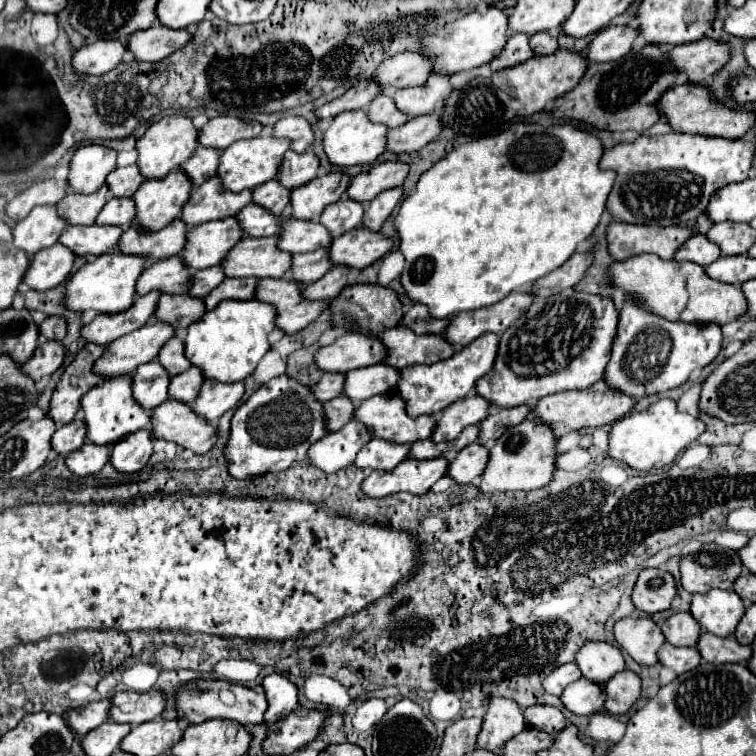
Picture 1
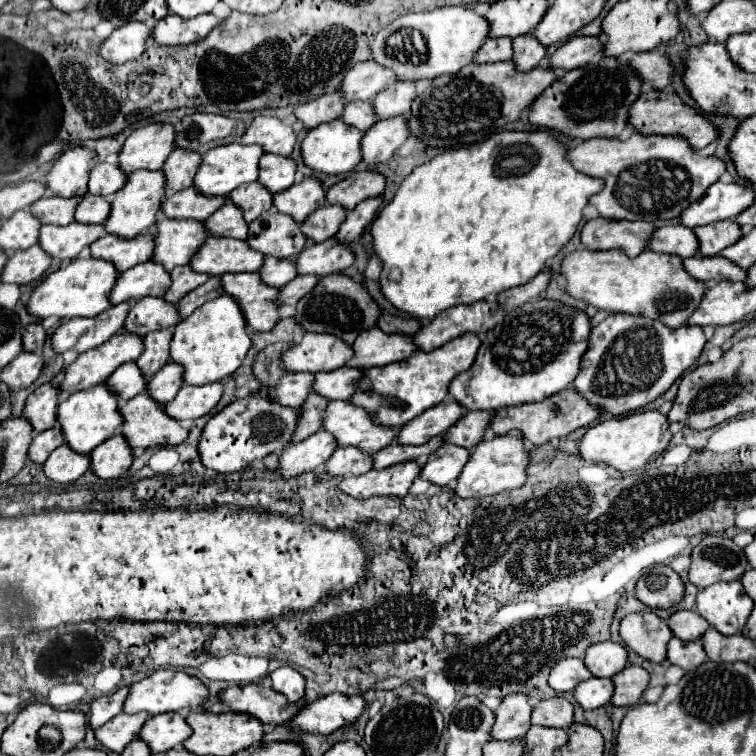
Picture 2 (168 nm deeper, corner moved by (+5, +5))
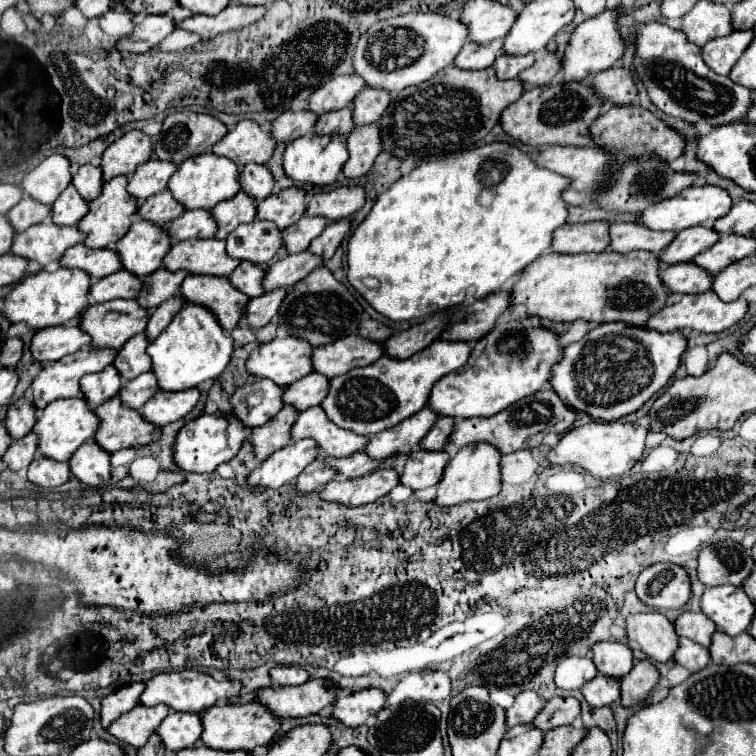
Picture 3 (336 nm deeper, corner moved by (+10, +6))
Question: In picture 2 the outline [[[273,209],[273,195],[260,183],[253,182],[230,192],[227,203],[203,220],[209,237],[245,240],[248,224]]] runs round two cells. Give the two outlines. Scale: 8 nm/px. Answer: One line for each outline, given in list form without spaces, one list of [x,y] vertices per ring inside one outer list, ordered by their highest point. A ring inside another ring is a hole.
[[[258,181],[235,188],[233,192],[230,192],[228,201],[239,208],[247,224],[273,209],[272,193],[267,192]]]
[[[229,201],[220,206],[216,212],[203,220],[203,227],[206,228],[209,237],[229,237],[245,240],[247,237],[248,224],[242,217],[242,212]]]

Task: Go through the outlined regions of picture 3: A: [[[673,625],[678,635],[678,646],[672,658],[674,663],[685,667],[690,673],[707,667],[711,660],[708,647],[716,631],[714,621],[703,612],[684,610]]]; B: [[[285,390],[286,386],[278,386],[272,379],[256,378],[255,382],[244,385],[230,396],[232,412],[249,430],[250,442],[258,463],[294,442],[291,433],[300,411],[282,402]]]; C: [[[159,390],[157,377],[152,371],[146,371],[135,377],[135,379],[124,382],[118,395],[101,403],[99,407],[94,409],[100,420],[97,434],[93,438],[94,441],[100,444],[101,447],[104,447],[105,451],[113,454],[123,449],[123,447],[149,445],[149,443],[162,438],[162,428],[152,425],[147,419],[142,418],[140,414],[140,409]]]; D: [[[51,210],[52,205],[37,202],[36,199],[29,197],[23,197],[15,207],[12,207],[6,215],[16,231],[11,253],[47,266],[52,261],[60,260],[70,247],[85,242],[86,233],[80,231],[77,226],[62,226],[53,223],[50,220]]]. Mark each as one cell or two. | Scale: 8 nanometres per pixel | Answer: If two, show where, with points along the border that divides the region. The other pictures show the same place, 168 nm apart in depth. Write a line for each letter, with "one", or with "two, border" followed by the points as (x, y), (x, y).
A: two, border (678, 637), (685, 636), (707, 648)
B: two, border (285, 406), (266, 422), (260, 426), (255, 426), (249, 431)
C: two, border (118, 394), (118, 397), (126, 406), (131, 406), (139, 411)
D: two, border (49, 220), (37, 222), (16, 233)

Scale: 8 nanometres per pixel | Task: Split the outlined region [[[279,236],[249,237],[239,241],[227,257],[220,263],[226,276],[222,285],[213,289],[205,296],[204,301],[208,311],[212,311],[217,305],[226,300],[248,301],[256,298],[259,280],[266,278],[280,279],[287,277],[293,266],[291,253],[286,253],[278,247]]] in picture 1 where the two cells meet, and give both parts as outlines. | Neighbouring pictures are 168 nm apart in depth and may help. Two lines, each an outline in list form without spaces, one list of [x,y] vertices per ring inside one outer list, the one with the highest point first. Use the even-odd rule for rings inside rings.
[[[279,236],[249,237],[239,241],[220,263],[226,278],[280,279],[293,266],[291,253],[278,247]]]
[[[226,278],[222,285],[213,289],[205,296],[204,301],[208,311],[212,311],[217,305],[226,300],[248,301],[256,298],[259,280],[250,278]]]

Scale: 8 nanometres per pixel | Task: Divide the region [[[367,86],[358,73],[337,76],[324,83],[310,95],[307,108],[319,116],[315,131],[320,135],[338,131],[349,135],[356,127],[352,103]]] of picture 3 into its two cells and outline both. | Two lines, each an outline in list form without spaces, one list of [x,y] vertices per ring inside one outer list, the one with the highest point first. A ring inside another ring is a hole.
[[[358,73],[337,76],[310,95],[307,108],[320,116],[352,106],[353,100],[365,86],[367,82]]]
[[[352,106],[331,111],[319,116],[315,131],[320,135],[332,134],[338,131],[340,135],[349,135],[353,128],[356,127],[353,119]]]

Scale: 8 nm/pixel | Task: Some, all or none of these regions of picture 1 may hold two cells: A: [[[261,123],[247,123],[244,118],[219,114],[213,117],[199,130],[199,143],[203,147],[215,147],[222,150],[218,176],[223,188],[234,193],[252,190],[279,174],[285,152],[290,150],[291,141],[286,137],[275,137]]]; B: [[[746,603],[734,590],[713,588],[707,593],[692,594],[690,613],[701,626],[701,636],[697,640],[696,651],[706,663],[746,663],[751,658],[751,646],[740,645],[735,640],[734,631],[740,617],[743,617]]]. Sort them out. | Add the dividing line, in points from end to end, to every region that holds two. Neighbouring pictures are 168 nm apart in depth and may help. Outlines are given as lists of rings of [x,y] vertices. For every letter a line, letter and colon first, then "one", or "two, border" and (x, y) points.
A: two, border (265, 132), (252, 138), (236, 140), (222, 150)
B: two, border (702, 630), (722, 637), (733, 636)

